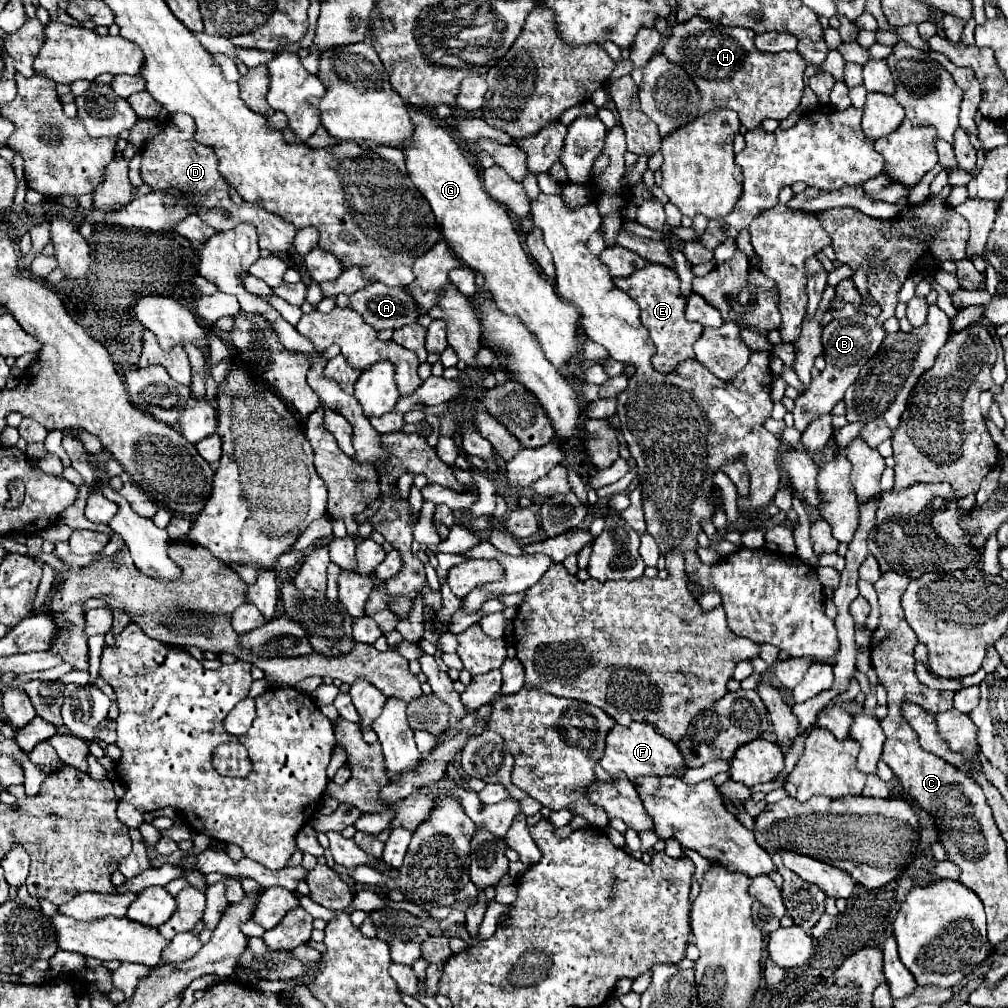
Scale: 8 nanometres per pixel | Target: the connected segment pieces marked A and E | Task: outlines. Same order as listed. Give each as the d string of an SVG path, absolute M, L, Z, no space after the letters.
M378 281L368 283L364 289L352 295L338 295L336 305L354 309L378 331L400 329L416 323L420 317L420 309L406 289L388 287Z
M648 263L644 269L638 269L628 277L620 277L614 283L640 305L640 321L648 329L650 339L656 345L656 353L652 357L652 367L656 371L672 373L672 369L676 369L682 361L694 357L692 345L700 337L702 325L690 323L684 317L686 297L680 293L680 279L672 269L668 269L666 265Z

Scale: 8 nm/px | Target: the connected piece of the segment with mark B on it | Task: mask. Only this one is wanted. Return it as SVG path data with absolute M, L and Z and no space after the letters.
M856 313L856 317L850 319L834 319L824 331L822 331L822 357L826 361L826 369L812 379L810 389L796 399L796 407L792 411L794 415L794 427L802 433L814 417L826 415L832 411L832 407L842 401L844 391L856 381L860 367L880 349L884 341L884 327L878 325L878 321L866 313Z

